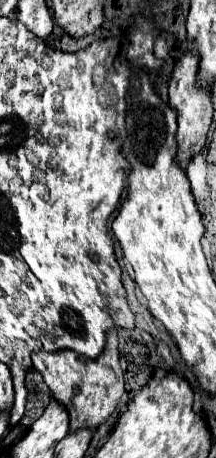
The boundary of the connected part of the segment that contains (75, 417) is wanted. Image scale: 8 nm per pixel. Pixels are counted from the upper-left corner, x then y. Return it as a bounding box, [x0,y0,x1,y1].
[32,329,124,431]

